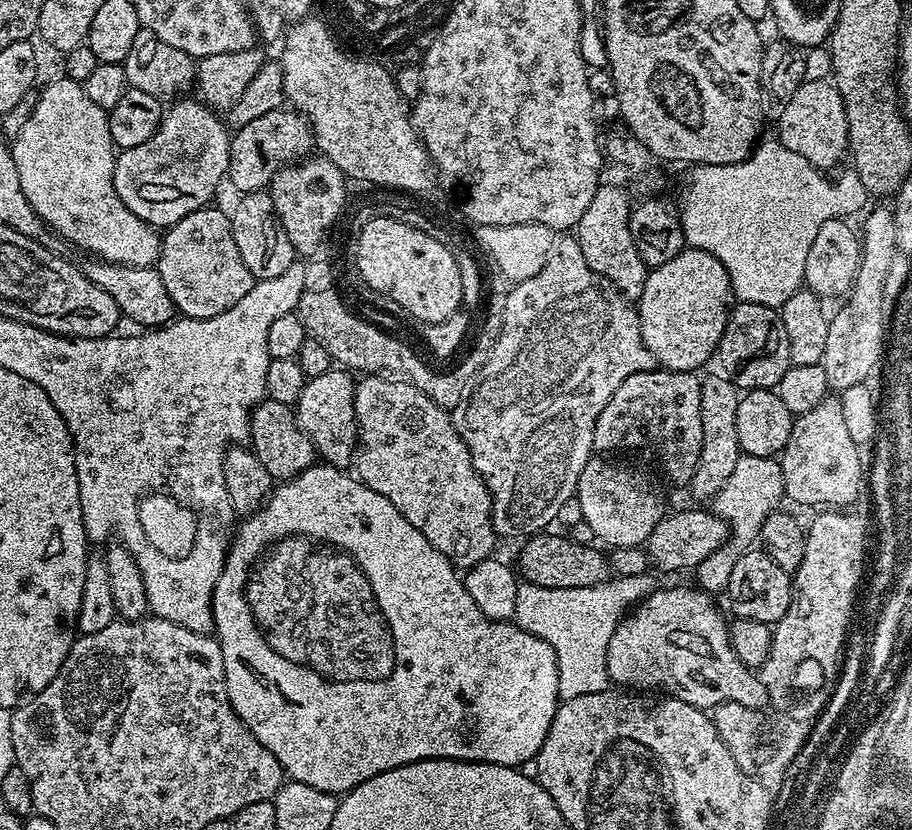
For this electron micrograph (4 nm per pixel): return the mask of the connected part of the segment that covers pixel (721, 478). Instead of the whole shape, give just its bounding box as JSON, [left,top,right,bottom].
[690,375,741,498]

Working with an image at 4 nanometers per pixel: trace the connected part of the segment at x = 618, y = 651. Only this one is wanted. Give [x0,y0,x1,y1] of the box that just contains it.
[606,586,767,710]

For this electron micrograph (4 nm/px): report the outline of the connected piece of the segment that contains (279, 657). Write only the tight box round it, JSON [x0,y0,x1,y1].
[211,463,561,794]

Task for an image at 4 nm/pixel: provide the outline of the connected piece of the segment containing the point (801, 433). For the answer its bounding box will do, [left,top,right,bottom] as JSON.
[778,398,866,510]

